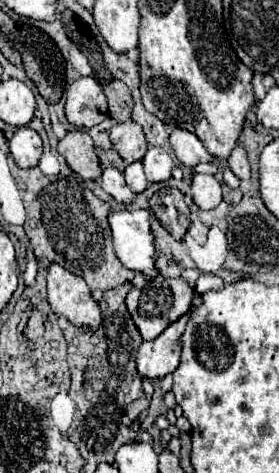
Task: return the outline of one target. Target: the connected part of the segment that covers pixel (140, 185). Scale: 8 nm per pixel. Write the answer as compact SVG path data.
M132 162L126 166L124 170L124 176L126 176L126 182L128 186L138 194L138 192L144 192L148 188L148 180L144 176L144 170L142 170L142 162Z

